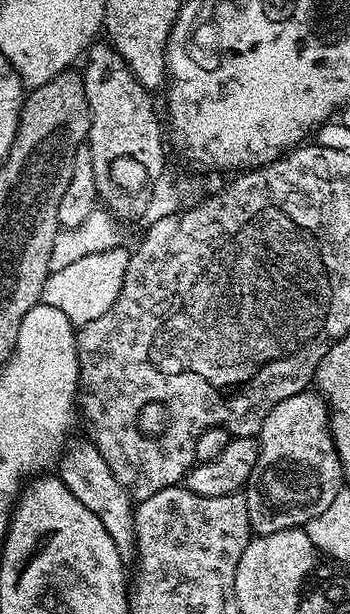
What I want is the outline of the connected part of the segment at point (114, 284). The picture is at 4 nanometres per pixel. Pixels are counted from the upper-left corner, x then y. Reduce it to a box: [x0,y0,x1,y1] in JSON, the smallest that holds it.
[42,244,131,328]

